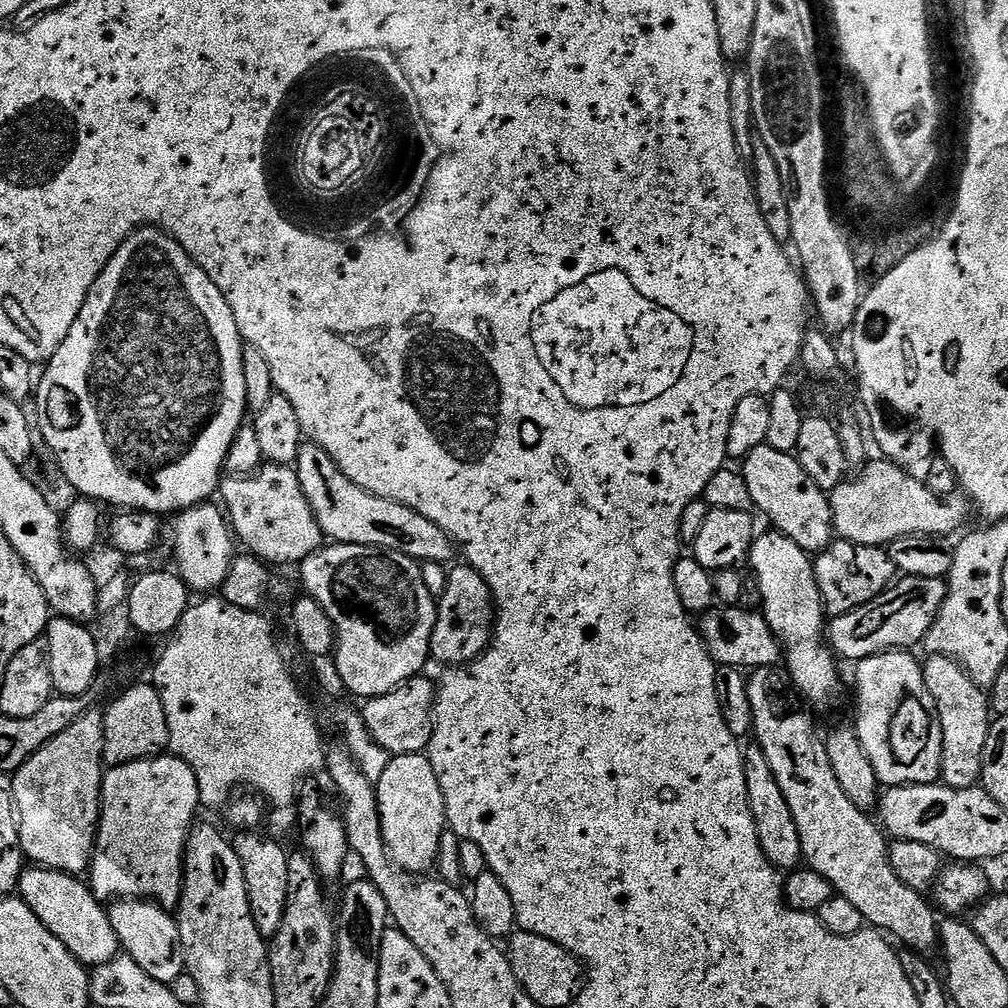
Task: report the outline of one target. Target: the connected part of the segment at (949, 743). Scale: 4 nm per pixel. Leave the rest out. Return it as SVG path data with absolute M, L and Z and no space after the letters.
M929 655L927 659L922 664L926 690L930 690L930 698L934 698L934 706L938 706L938 718L942 722L940 780L950 788L975 788L981 783L986 738L990 734L994 713L985 689L968 676L959 661L940 655Z

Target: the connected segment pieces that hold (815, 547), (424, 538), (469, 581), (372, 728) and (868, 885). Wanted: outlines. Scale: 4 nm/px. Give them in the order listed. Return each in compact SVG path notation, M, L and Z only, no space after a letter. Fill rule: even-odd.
M763 444L742 461L742 473L746 480L750 498L755 504L755 511L772 519L771 527L786 538L790 538L797 546L809 554L819 554L832 543L834 529L832 527L832 502L829 493L823 492L802 470L795 455L779 452Z
M311 442L301 444L294 467L298 482L302 482L302 492L318 518L318 526L329 541L385 548L388 552L406 554L411 560L424 564L438 562L448 566L457 559L457 545L448 537L446 530L442 530L442 526L430 522L430 518L422 518L422 514L410 510L410 506L378 498L362 490L362 486L354 486L354 482L350 482L350 478L338 470L322 446Z
M466 562L449 567L446 590L438 598L434 626L434 652L440 655L441 665L459 666L480 659L492 643L495 623L496 605L492 603L492 591L482 574Z
M424 674L415 676L413 680L390 690L390 694L363 701L362 715L366 730L374 743L388 752L389 757L418 756L427 749L432 737L437 685L433 681L431 684L426 677Z
M776 666L758 668L747 677L747 682L754 740L766 754L766 762L770 762L774 778L778 778L778 787L782 789L782 794L786 794L790 814L794 814L798 838L802 838L803 863L822 878L826 878L833 893L846 898L846 902L851 902L861 912L865 925L884 934L893 932L911 951L928 954L932 947L940 944L941 921L936 920L937 909L929 901L928 905L921 893L906 886L906 882L898 878L898 874L892 869L890 844L885 833L875 823L872 825L868 821L869 813L858 810L858 806L854 806L854 802L846 798L842 786L838 786L838 778L834 778L834 770L830 767L830 754L826 754L824 740L816 733L816 720L804 709L805 701L793 691L787 671Z

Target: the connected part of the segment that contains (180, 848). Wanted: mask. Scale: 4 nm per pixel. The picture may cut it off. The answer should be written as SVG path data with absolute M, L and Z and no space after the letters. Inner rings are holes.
M171 754L109 767L104 773L100 802L100 829L96 832L96 848L92 851L90 869L90 887L97 900L115 902L121 898L135 898L155 902L169 910L175 909L184 889L186 842L198 820L196 811L202 808L194 770Z

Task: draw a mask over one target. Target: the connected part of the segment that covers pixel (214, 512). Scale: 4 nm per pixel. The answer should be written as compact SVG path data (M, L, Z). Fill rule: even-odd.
M205 502L194 508L185 508L175 517L176 525L172 528L173 534L176 535L174 568L193 593L212 594L215 593L212 592L215 588L216 591L223 589L226 574L238 552L238 544L227 515L214 505L215 503Z

